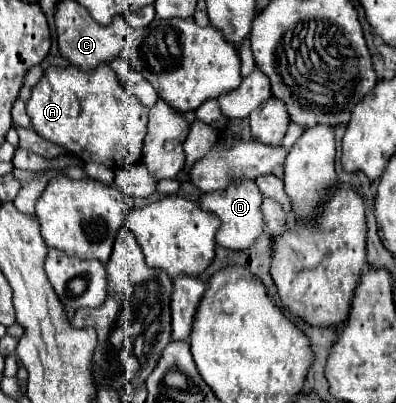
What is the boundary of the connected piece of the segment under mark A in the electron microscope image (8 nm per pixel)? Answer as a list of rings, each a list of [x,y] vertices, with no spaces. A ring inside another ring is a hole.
[[[73,65],[49,67],[27,101],[27,115],[33,131],[65,147],[85,163],[103,163],[113,171],[127,169],[141,161],[147,113],[149,109],[139,105],[139,101],[119,85],[109,65],[99,65],[91,73]]]

